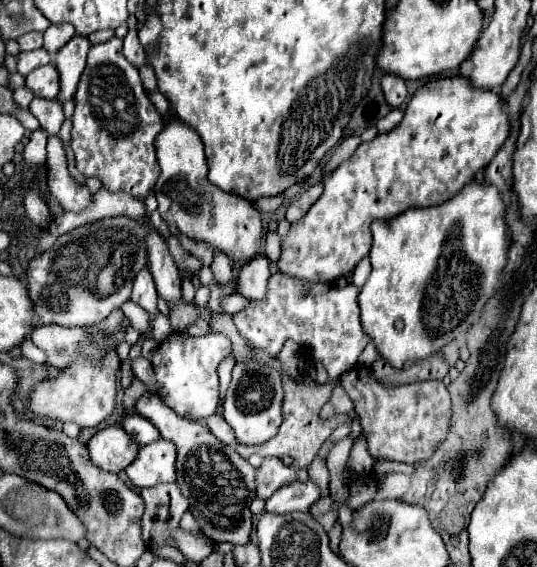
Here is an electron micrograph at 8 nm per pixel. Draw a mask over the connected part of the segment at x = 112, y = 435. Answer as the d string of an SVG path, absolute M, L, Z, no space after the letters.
M110 425L98 431L86 447L92 463L108 473L124 471L132 459L136 459L140 449L136 439L132 439L120 425Z

